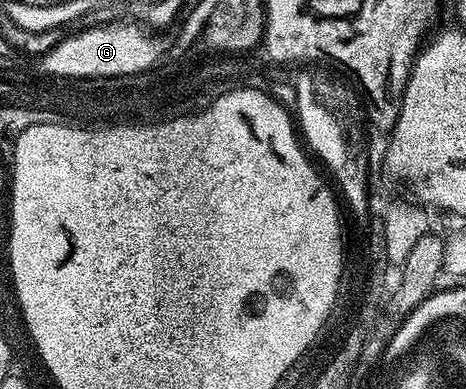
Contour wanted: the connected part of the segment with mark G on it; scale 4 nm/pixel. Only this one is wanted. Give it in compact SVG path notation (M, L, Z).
M135 23L96 30L80 39L66 35L54 48L43 54L43 69L49 76L86 79L93 77L125 77L152 67L160 53L159 36L148 35Z

